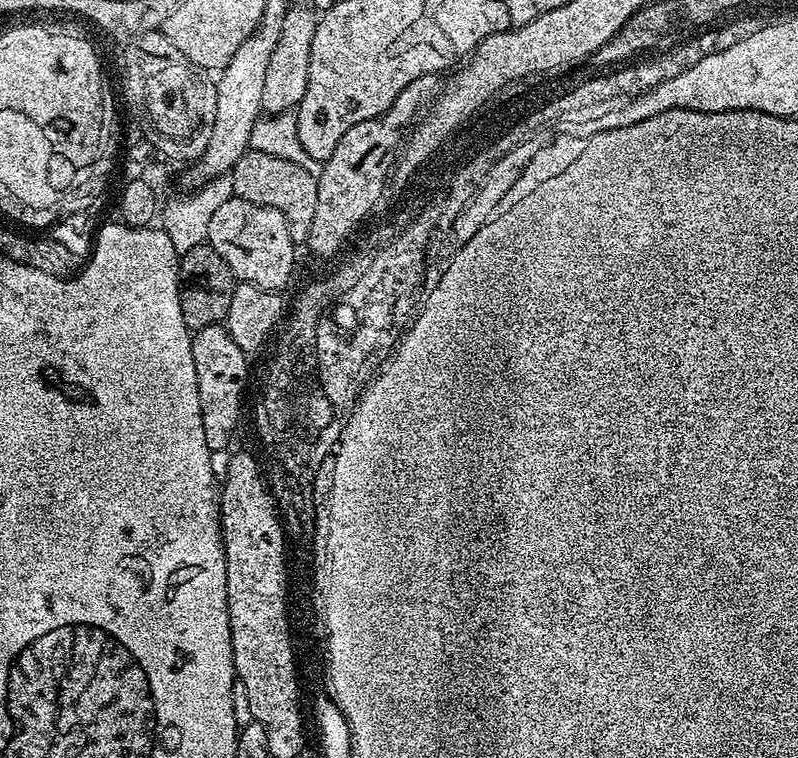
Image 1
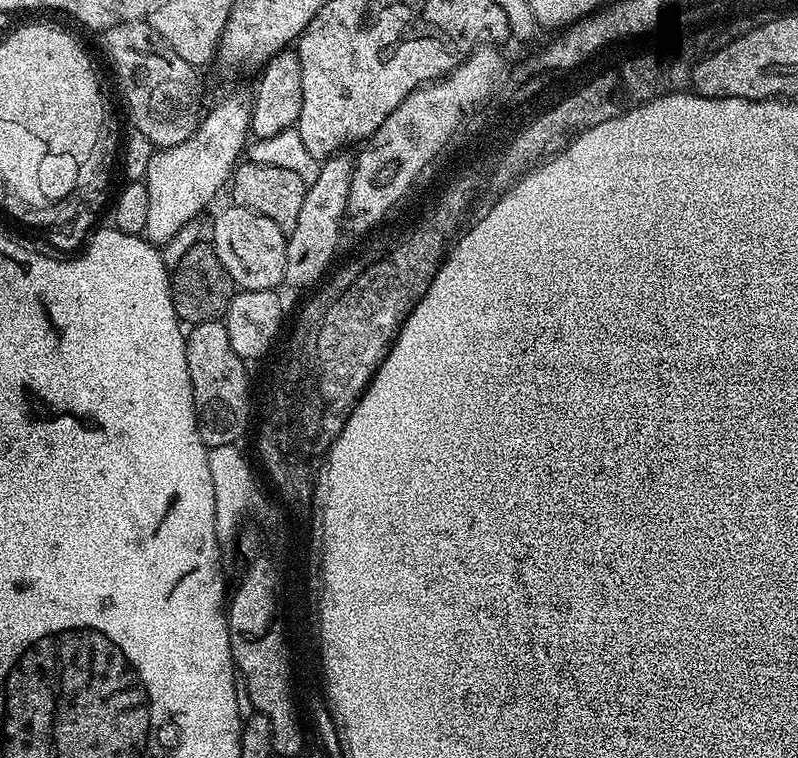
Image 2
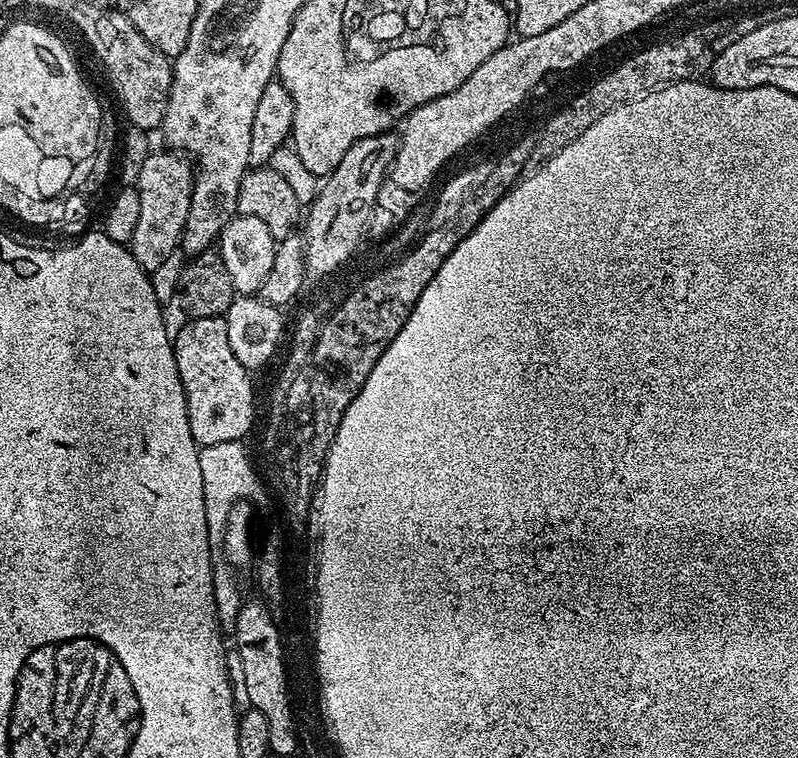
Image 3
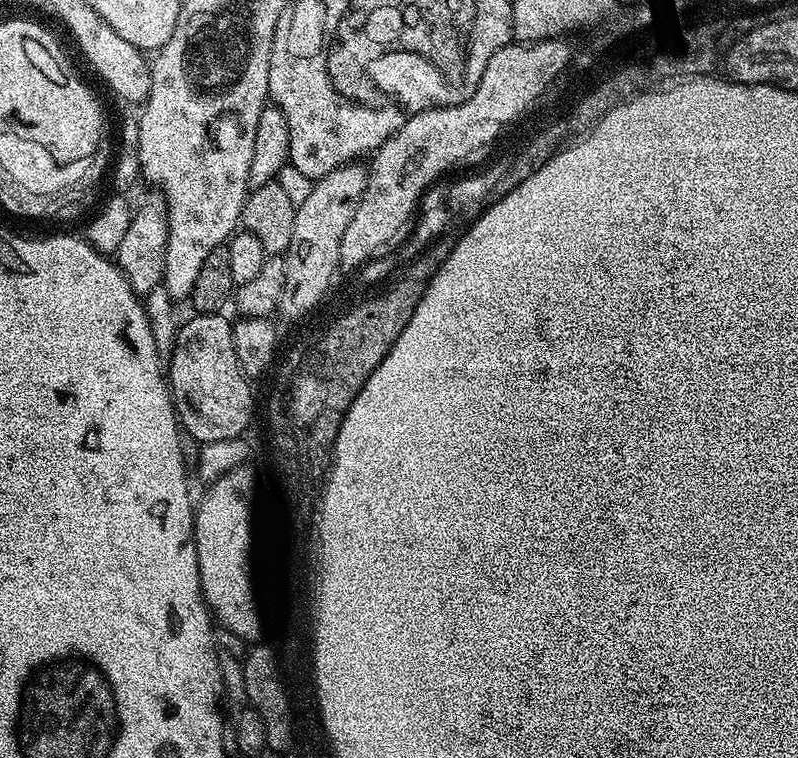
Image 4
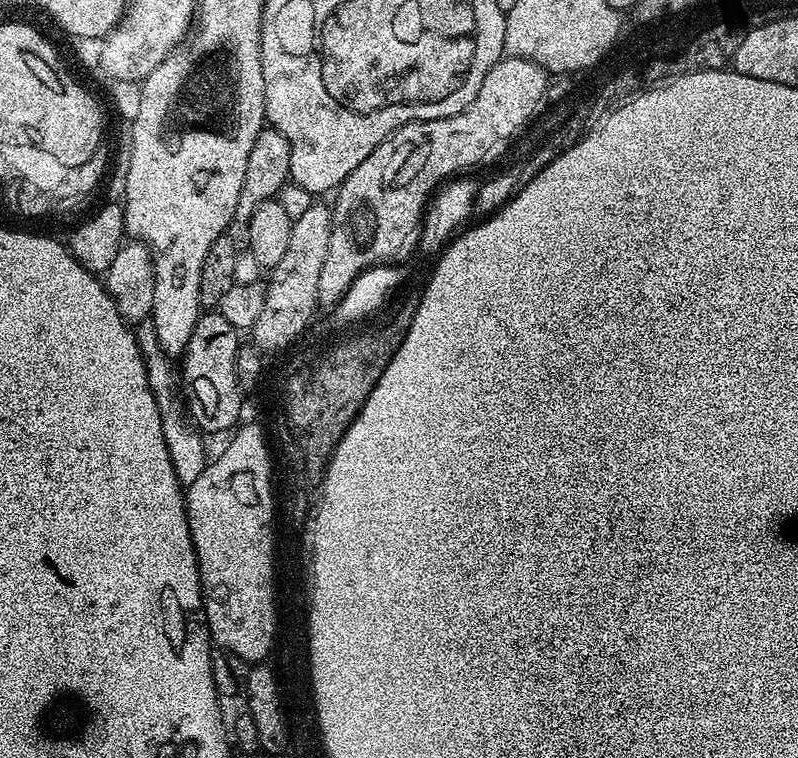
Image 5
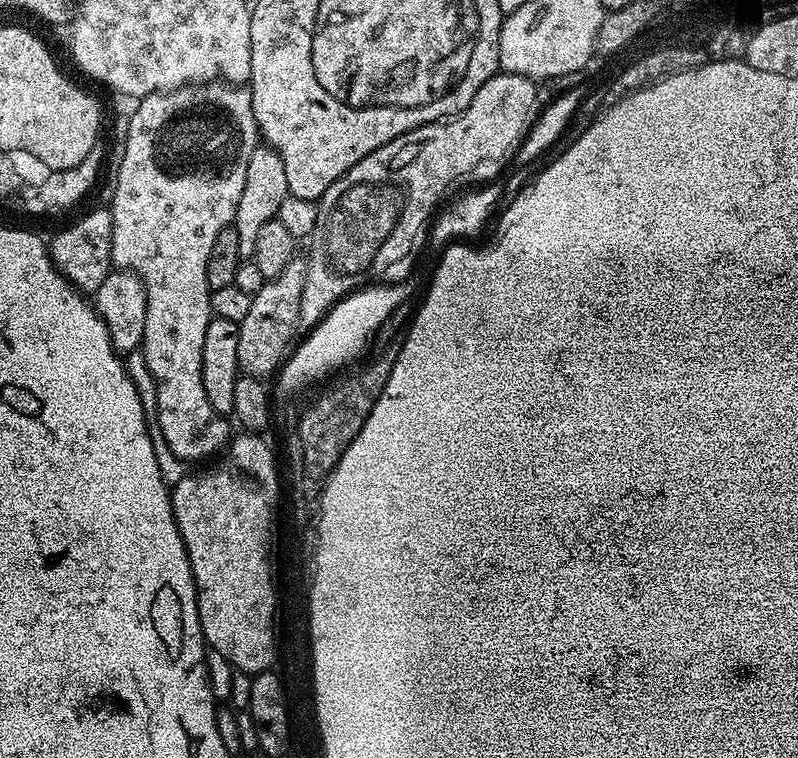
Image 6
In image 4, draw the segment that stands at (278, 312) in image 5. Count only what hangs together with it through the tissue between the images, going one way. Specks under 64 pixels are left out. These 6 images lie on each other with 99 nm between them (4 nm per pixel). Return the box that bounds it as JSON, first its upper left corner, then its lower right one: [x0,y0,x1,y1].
[281,162,369,315]

